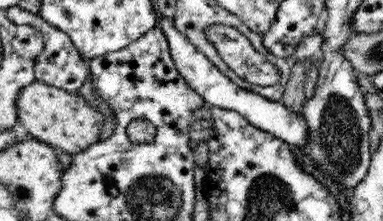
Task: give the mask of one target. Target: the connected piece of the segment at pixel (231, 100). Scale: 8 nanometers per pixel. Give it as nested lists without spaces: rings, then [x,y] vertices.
[[[162,16],[160,18],[159,28],[161,28],[161,31],[163,31],[165,37],[167,37],[169,51],[171,51],[171,57],[173,57],[173,61],[175,61],[177,71],[181,73],[181,76],[185,79],[185,83],[206,101],[208,107],[217,106],[222,109],[237,111],[241,113],[241,116],[244,116],[251,125],[269,133],[273,133],[273,135],[285,141],[287,144],[290,144],[290,146],[297,146],[299,148],[304,147],[304,144],[308,141],[308,130],[301,114],[291,112],[288,108],[283,106],[283,103],[269,101],[267,98],[259,96],[259,94],[237,86],[229,77],[224,76],[224,74],[202,52],[199,52],[199,49],[194,44],[191,44],[184,34],[181,34],[179,30],[176,29],[173,19]]]

